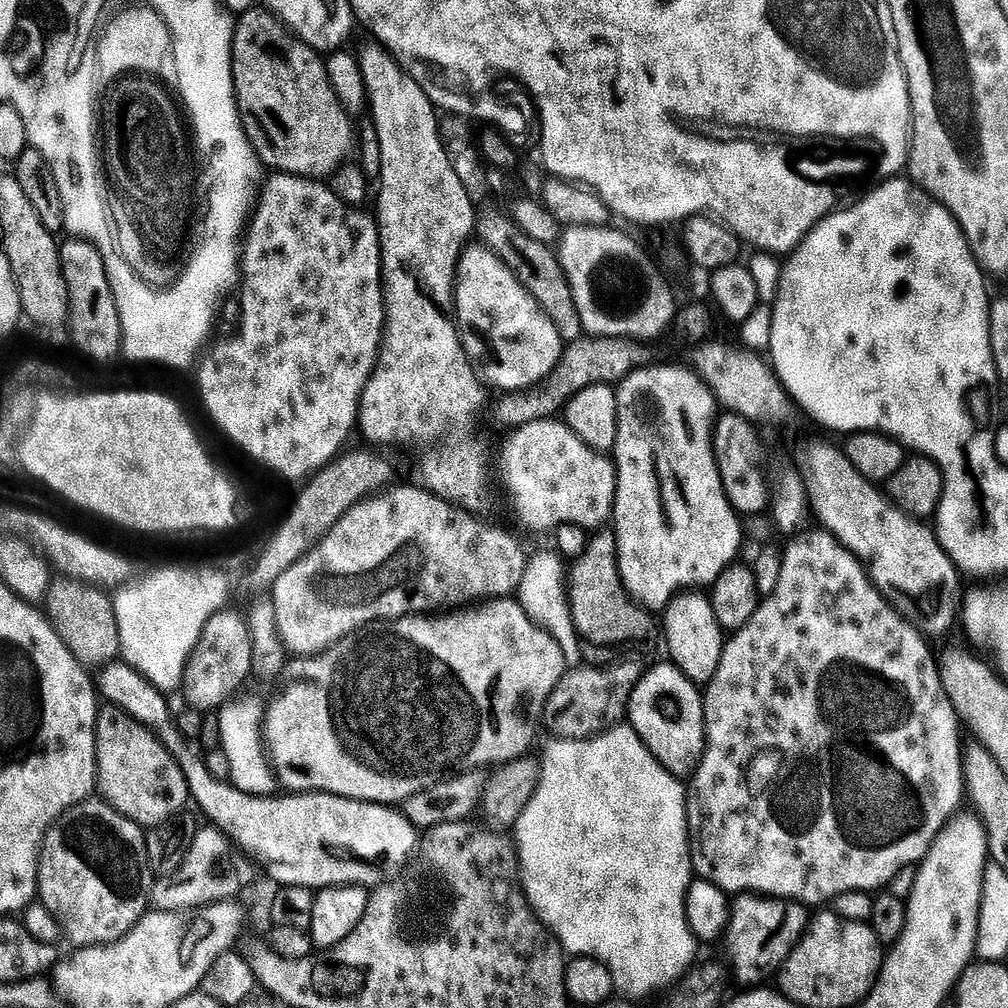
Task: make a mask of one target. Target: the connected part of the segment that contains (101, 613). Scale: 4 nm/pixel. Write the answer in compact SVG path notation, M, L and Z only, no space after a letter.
M56 578L48 588L46 615L54 626L58 638L66 642L70 654L79 664L96 670L120 656L118 618L113 597L95 584L73 578Z

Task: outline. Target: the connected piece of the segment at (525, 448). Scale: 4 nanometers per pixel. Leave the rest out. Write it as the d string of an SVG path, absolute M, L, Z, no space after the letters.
M553 418L530 422L511 433L504 444L504 454L500 464L504 467L504 482L512 494L512 502L524 515L524 520L532 528L544 524L544 516L556 516L560 526L571 526L577 530L601 529L611 519L616 502L617 474L615 463L601 452L589 447L574 430L570 430L563 419Z

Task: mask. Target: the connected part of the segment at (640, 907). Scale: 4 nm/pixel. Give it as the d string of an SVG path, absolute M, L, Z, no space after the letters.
M621 722L607 732L601 732L586 740L553 739L552 745L542 755L540 769L540 785L534 798L522 810L522 814L514 825L515 843L518 845L518 863L520 866L520 882L524 885L524 893L528 896L530 906L536 917L560 939L565 953L569 957L589 956L606 966L614 978L614 986L619 995L633 996L636 1000L644 1000L655 992L667 993L673 986L679 985L689 975L692 963L696 960L698 941L688 925L686 918L686 898L688 887L694 879L692 866L692 849L688 838L688 797L679 779L667 772L654 758L654 754L642 742L642 738L633 730L631 723Z

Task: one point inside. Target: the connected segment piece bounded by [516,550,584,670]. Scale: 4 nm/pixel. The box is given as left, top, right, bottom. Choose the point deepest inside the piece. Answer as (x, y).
(542, 593)

